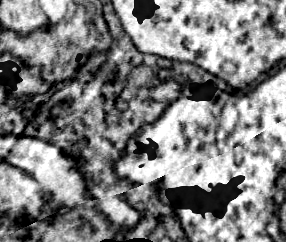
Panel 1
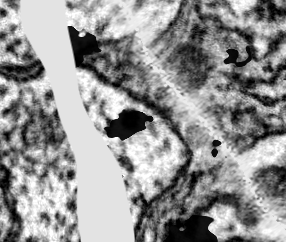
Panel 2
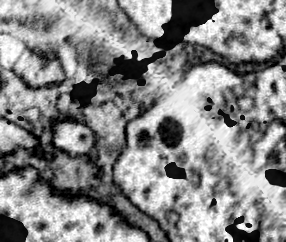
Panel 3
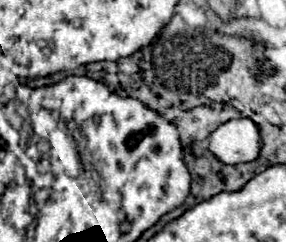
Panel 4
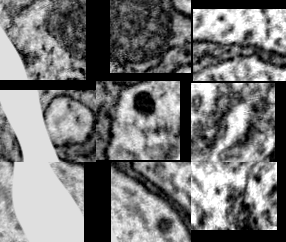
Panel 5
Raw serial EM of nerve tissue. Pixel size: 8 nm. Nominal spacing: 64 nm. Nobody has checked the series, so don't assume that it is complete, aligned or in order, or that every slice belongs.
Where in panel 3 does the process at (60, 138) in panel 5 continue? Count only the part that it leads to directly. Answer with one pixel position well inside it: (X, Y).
(71, 137)

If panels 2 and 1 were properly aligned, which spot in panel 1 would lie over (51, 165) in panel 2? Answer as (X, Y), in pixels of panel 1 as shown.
(223, 165)

